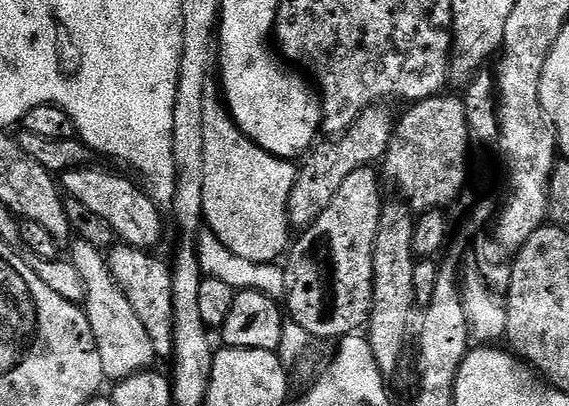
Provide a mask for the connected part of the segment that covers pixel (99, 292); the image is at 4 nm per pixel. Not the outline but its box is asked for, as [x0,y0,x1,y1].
[83,264,158,380]

